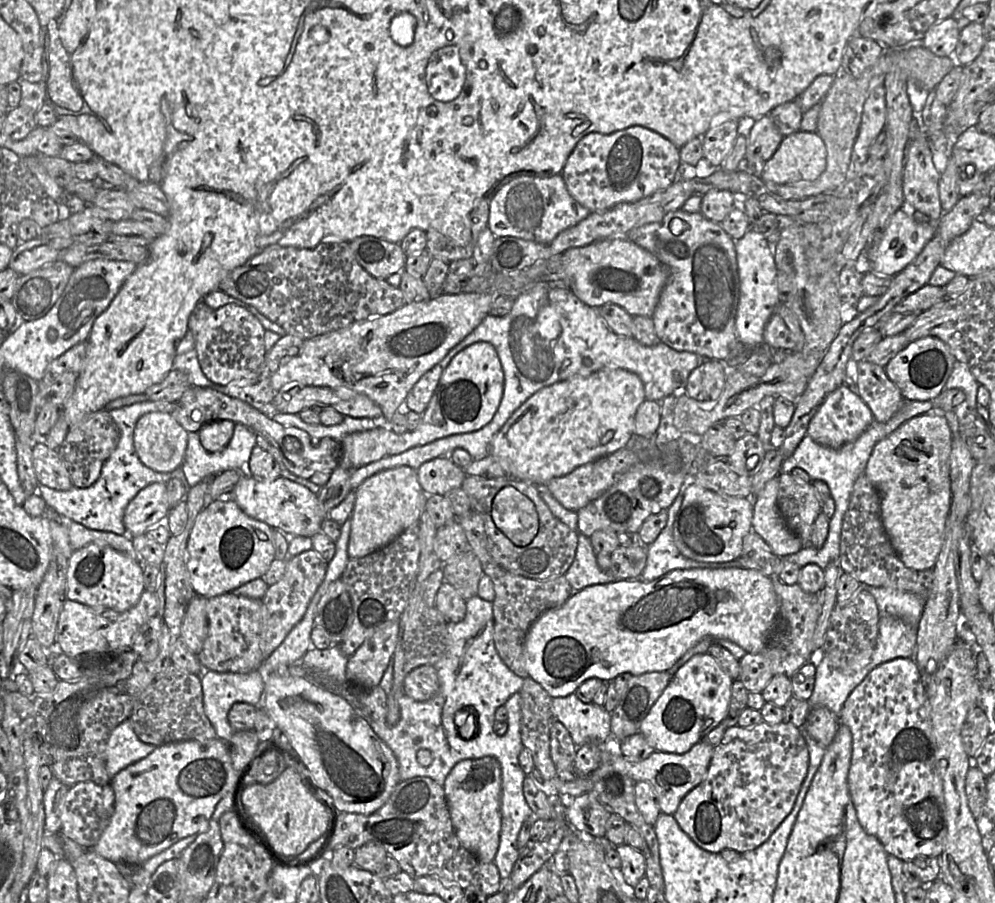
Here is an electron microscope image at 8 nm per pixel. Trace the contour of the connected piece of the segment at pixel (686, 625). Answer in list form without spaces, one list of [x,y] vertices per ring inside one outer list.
[[[740,567],[676,569],[652,581],[622,579],[606,584],[595,584],[587,586],[578,592],[573,592],[564,604],[544,612],[531,625],[523,649],[525,668],[529,677],[539,683],[551,698],[565,697],[574,693],[584,681],[590,678],[598,678],[603,682],[611,682],[622,673],[629,673],[635,676],[655,671],[668,671],[691,647],[705,637],[727,639],[742,647],[747,653],[759,654],[768,642],[778,612],[779,601],[773,587],[772,578],[757,570]]]

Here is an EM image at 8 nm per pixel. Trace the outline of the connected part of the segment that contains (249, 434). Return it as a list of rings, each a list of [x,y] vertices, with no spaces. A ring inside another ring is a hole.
[[[240,423],[235,424],[228,445],[214,453],[203,448],[198,432],[188,432],[187,448],[181,464],[181,480],[187,492],[199,482],[228,470],[239,470],[247,475],[246,466],[255,446],[256,433]]]

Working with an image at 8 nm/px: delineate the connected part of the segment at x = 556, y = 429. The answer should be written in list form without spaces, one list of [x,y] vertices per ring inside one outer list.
[[[606,368],[588,376],[556,382],[535,392],[514,411],[493,438],[490,455],[497,459],[506,477],[545,485],[553,478],[623,448],[634,434],[635,414],[645,400],[641,379],[621,368]]]

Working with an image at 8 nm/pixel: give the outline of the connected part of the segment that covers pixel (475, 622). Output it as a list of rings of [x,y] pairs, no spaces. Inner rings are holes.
[[[473,596],[466,601],[466,615],[458,623],[447,623],[446,650],[444,655],[433,666],[436,669],[439,691],[431,699],[418,702],[403,694],[399,700],[400,719],[395,726],[388,726],[385,722],[375,722],[370,717],[363,715],[375,734],[384,741],[394,753],[399,766],[399,781],[408,780],[414,777],[429,777],[438,785],[444,785],[445,779],[452,768],[460,761],[466,759],[478,759],[484,757],[495,758],[501,767],[501,830],[499,847],[494,858],[500,878],[506,879],[510,876],[513,866],[517,861],[520,850],[517,848],[517,837],[524,821],[533,815],[523,794],[523,781],[526,777],[519,764],[519,754],[523,749],[521,741],[521,708],[520,714],[515,714],[513,708],[507,713],[507,732],[503,736],[497,736],[493,731],[495,722],[495,711],[503,706],[514,693],[519,693],[523,681],[521,677],[512,672],[501,660],[494,645],[494,620],[493,604],[479,596]],[[461,713],[467,713],[475,718],[476,733],[471,738],[464,738],[459,733],[455,723],[455,717]],[[421,749],[427,749],[432,753],[433,760],[429,766],[422,766],[417,761],[417,753]]]

